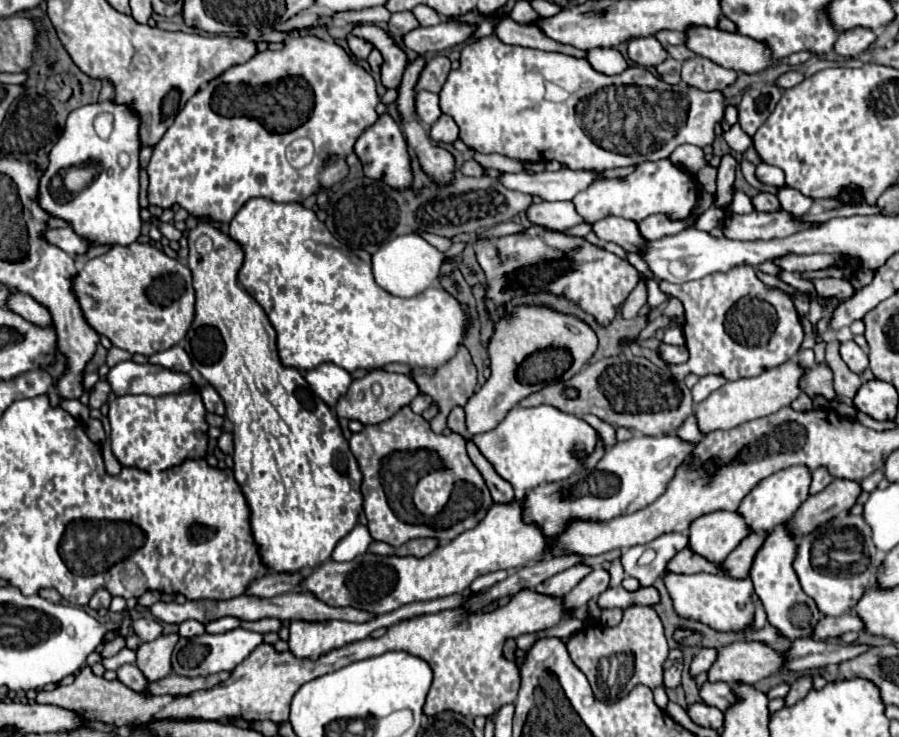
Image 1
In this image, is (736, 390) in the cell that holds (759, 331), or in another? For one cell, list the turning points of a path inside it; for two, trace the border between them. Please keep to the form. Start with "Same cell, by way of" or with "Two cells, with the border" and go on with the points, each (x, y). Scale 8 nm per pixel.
Two cells, with the border (728, 382), (757, 377), (757, 375), (761, 375), (767, 369), (778, 367), (785, 364), (785, 361), (796, 358)

